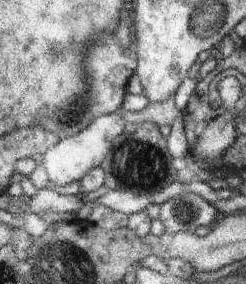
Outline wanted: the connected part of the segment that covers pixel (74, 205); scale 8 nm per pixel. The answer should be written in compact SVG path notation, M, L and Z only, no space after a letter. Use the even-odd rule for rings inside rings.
M38 189L34 195L29 197L25 207L33 213L43 215L48 210L53 212L76 213L84 205L78 195L59 195L51 189Z

